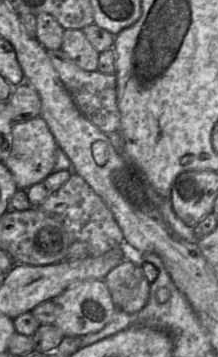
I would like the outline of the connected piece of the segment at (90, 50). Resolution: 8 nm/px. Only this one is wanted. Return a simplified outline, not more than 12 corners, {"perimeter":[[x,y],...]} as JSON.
{"perimeter":[[64,29],[61,50],[83,70],[99,52],[81,29]]}

